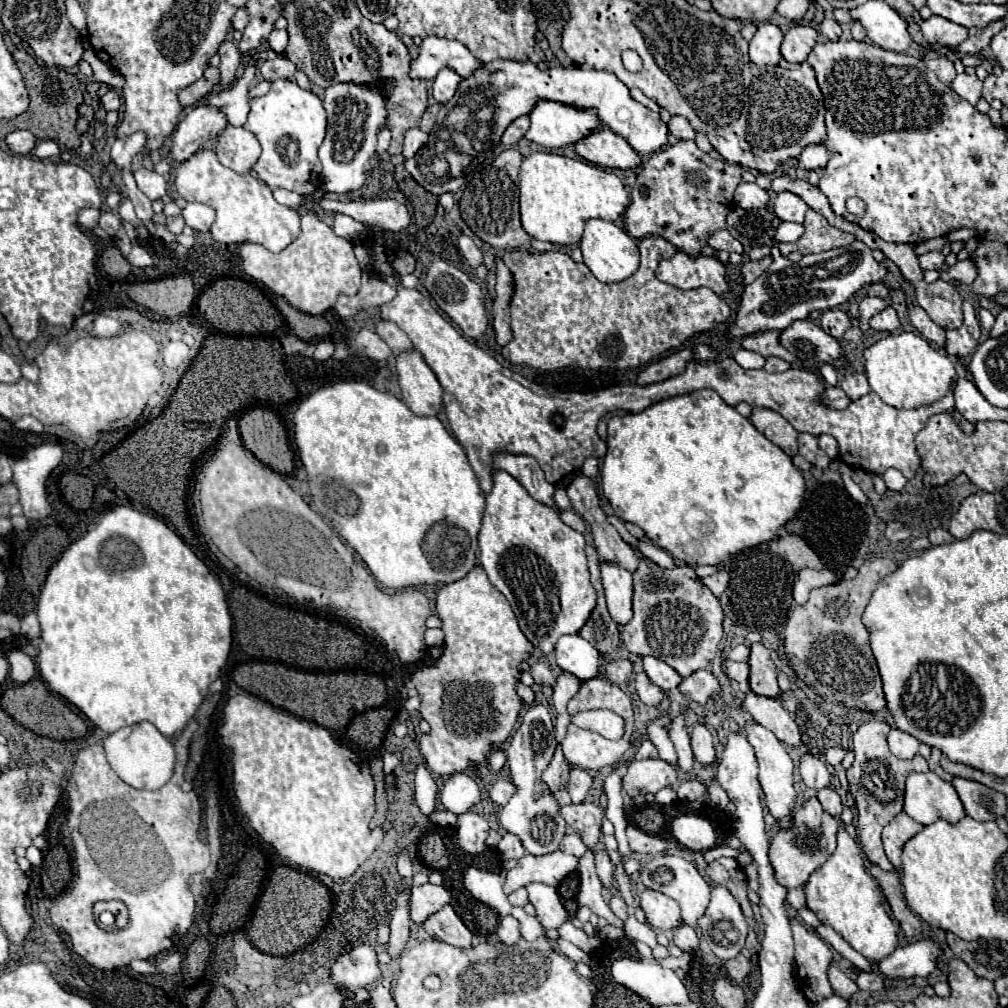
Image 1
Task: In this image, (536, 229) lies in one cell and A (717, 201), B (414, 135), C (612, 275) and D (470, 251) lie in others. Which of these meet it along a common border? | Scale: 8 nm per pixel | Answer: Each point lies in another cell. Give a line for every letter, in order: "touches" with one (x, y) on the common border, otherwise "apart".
A: touches (628, 204)
B: apart
C: touches (593, 218)
D: apart

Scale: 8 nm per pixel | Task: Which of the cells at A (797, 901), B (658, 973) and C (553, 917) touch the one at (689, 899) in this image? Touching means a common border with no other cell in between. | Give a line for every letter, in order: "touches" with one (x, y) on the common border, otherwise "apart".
A: apart
B: apart
C: apart

